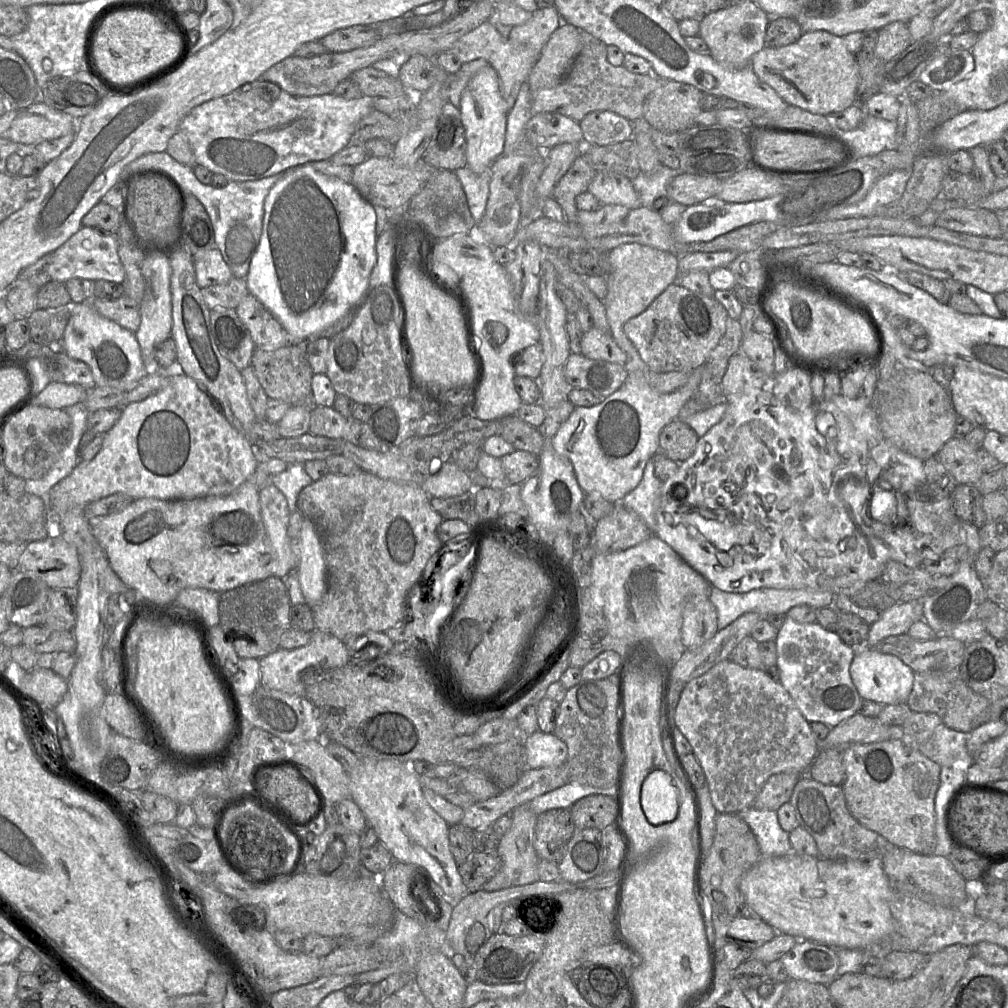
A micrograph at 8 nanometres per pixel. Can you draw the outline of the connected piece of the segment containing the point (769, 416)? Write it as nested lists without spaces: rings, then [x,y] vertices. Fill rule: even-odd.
[[[762,389],[761,391],[754,391],[753,393],[745,394],[743,396],[727,396],[725,397],[727,408],[722,417],[722,419],[713,427],[711,427],[707,433],[700,437],[697,441],[695,451],[691,457],[685,461],[679,463],[678,470],[676,474],[669,478],[667,481],[663,482],[659,495],[655,501],[655,518],[656,518],[656,535],[666,542],[685,562],[687,562],[695,571],[701,574],[712,587],[716,587],[725,592],[732,593],[746,593],[754,589],[760,588],[774,588],[774,589],[813,589],[817,591],[828,591],[834,595],[844,594],[851,598],[851,596],[858,592],[867,582],[882,578],[882,573],[885,565],[889,561],[898,561],[910,569],[915,569],[921,567],[923,561],[923,548],[928,546],[932,540],[932,534],[922,534],[919,533],[909,515],[909,502],[912,500],[919,500],[922,493],[925,493],[922,483],[924,483],[924,461],[900,450],[893,443],[887,440],[879,424],[879,417],[874,406],[866,406],[857,404],[853,400],[846,399],[842,394],[839,394],[832,399],[823,399],[822,401],[815,402],[812,406],[805,408],[803,410],[793,410],[782,404],[768,389]],[[893,471],[893,474],[899,474],[901,476],[901,492],[896,491],[894,486],[889,482],[880,482],[882,490],[887,491],[885,494],[880,496],[878,500],[872,499],[871,492],[875,490],[876,480],[883,479],[883,472]],[[883,501],[888,501],[890,506],[894,509],[892,516],[878,515],[879,504]]]

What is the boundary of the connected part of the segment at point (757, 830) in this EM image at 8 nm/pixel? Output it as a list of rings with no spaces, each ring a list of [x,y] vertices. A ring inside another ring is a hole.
[[[749,808],[736,813],[756,837],[763,856],[785,856],[795,853],[789,833],[779,824],[777,811]]]

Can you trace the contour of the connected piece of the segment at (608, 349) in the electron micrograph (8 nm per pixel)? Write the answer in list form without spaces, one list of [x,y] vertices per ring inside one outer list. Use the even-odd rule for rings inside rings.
[[[595,326],[582,333],[580,353],[589,359],[604,360],[625,365],[626,354],[617,345],[612,335]]]

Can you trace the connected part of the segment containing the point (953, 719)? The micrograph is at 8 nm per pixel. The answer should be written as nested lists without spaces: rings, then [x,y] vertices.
[[[960,667],[950,671],[915,673],[912,691],[906,704],[912,712],[937,714],[943,723],[956,731],[971,733],[990,721],[992,701],[973,691],[964,680]]]

